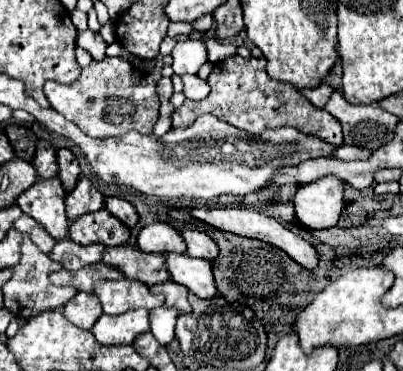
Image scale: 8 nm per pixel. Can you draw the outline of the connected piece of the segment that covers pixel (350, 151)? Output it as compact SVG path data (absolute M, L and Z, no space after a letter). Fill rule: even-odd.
M341 145L339 149L335 149L333 157L343 159L343 161L355 161L355 159L369 159L371 151L365 147L353 147L353 145Z

